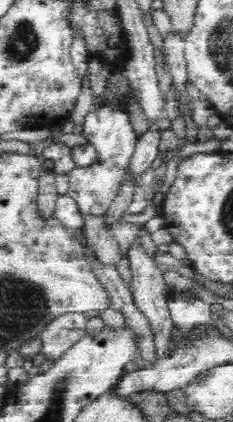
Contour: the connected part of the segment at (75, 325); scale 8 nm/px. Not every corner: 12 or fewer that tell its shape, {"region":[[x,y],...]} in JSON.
{"region":[[64,313],[40,333],[46,360],[57,361],[85,333],[87,318]]}

